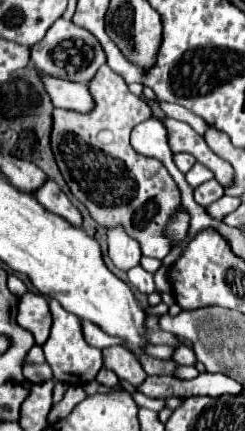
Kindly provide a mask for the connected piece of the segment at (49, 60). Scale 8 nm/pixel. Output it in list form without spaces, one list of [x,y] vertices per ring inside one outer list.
[[[59,18],[47,30],[45,38],[31,48],[31,60],[33,60],[33,66],[43,74],[49,74],[49,76],[61,78],[61,80],[81,82],[81,84],[87,84],[97,74],[97,70],[107,62],[105,52],[103,52],[101,44],[97,42],[97,38],[93,38],[93,34],[85,32],[83,28],[79,28],[73,22],[63,20],[63,18]]]

